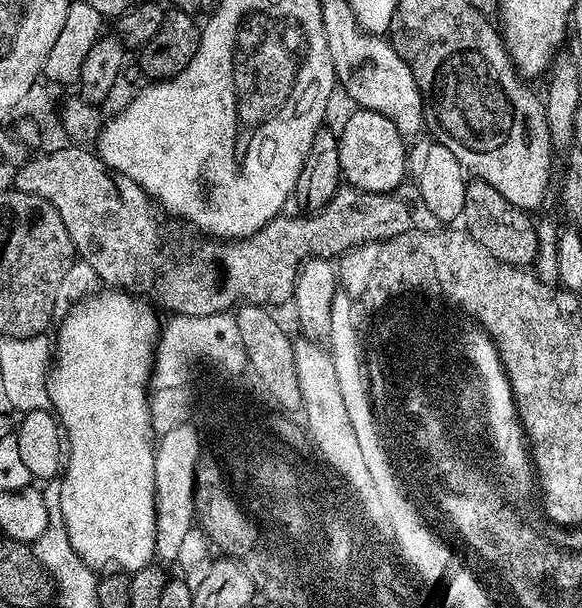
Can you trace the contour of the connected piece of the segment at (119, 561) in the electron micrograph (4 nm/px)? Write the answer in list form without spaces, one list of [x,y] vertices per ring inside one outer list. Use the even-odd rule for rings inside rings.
[[[106,291],[110,293],[98,293],[95,297],[86,297],[66,318],[62,321],[62,326],[58,329],[58,343],[56,339],[56,344],[52,349],[52,364],[49,366],[48,376],[46,378],[46,385],[48,395],[50,396],[49,408],[53,410],[56,414],[61,428],[64,430],[64,445],[68,452],[64,457],[64,476],[61,478],[60,484],[62,490],[60,491],[60,511],[64,515],[64,527],[68,527],[68,539],[72,539],[72,547],[76,551],[76,555],[80,555],[80,559],[84,561],[89,569],[95,571],[125,571],[127,574],[133,575],[137,569],[145,569],[155,560],[156,554],[154,548],[156,547],[156,535],[158,534],[158,503],[154,495],[154,451],[155,445],[155,431],[150,422],[150,400],[148,396],[148,390],[146,387],[151,384],[151,370],[154,368],[155,363],[155,345],[158,341],[159,330],[160,330],[160,317],[158,319],[157,315],[145,305],[145,300],[139,299],[137,296],[131,295],[126,291]]]

